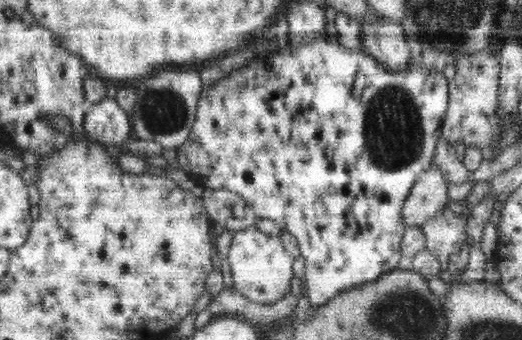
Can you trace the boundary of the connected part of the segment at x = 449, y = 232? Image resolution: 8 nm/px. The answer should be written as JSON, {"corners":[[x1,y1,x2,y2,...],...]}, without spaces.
{"corners":[[445,206,422,225,426,250,439,263,450,263,449,255,459,253,461,245,467,240,467,220,465,216,458,215,449,206]]}

